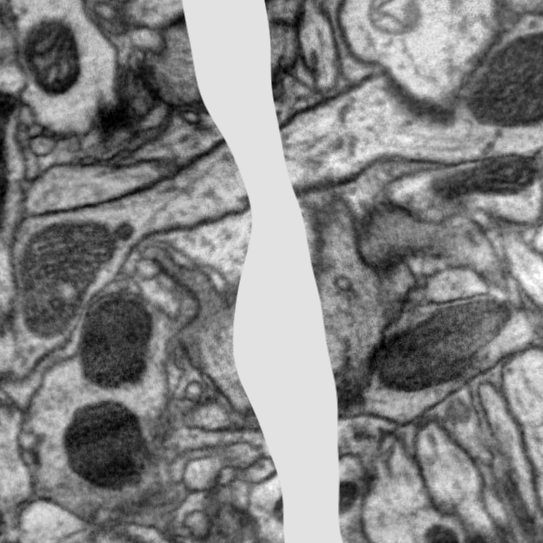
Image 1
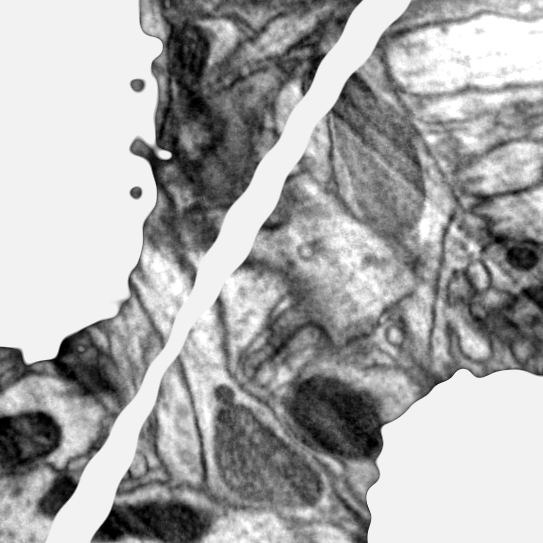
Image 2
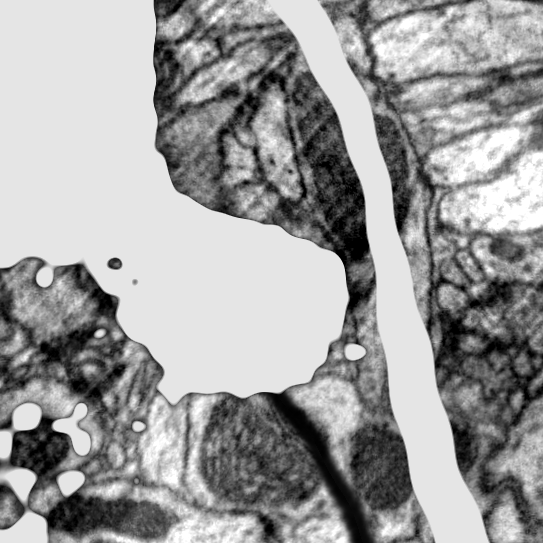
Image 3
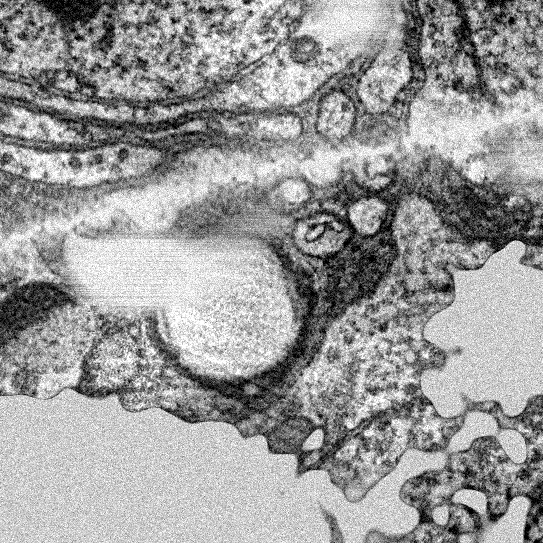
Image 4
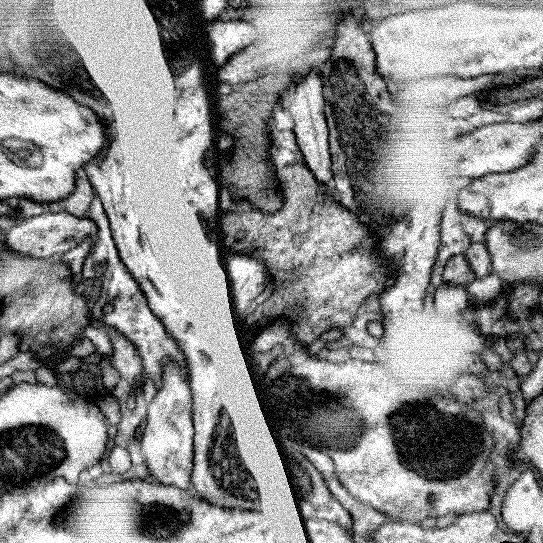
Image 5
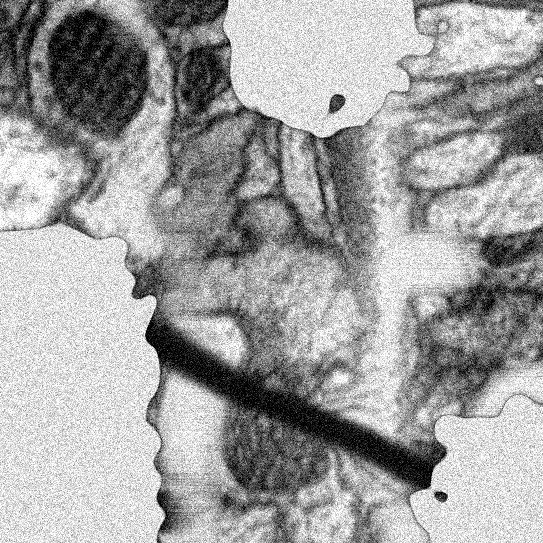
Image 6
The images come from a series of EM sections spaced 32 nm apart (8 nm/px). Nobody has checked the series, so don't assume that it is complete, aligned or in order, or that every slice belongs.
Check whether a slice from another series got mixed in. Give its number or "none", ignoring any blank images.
4

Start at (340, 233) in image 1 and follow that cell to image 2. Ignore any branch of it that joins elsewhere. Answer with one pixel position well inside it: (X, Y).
(355, 275)

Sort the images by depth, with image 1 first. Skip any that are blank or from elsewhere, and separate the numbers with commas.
1, 2, 5, 3, 6

